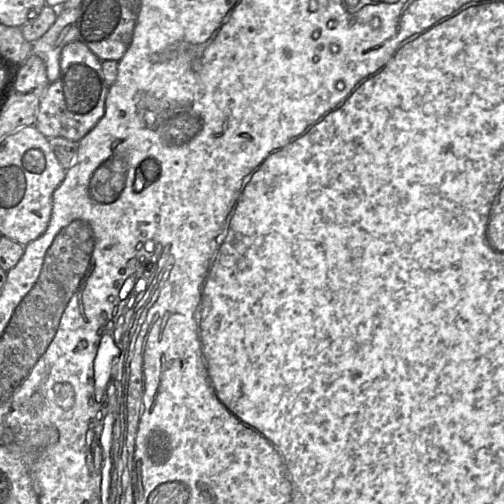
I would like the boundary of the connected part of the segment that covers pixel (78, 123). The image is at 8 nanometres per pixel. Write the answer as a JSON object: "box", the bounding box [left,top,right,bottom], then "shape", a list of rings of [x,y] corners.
{"box":[35,41,108,142],"shape":[[[81,41],[67,44],[61,52],[60,75],[49,83],[41,98],[35,127],[46,137],[63,137],[79,142],[105,112],[108,86],[100,59]]]}

